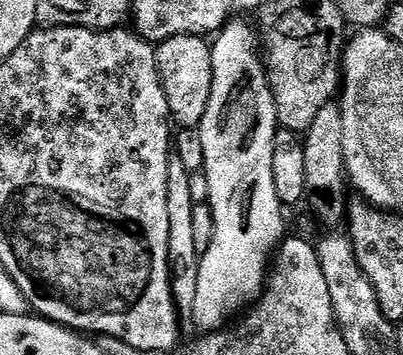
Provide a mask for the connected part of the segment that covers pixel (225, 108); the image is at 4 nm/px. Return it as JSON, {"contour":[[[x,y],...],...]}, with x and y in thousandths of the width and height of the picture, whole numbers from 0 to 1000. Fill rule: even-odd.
{"contour":[[[581,54],[526,107],[524,135],[524,290],[514,290],[514,324],[504,324],[499,338],[494,389],[509,451],[504,496],[509,493],[509,521],[519,530],[514,572],[533,606],[533,662],[524,673],[524,696],[499,730],[494,823],[484,828],[479,868],[479,904],[509,944],[541,935],[561,910],[576,907],[645,851],[663,803],[672,727],[712,668],[707,611],[697,603],[702,580],[692,549],[682,549],[682,482],[672,482],[672,425],[692,355],[640,85],[630,73],[625,82],[608,54]]]}

